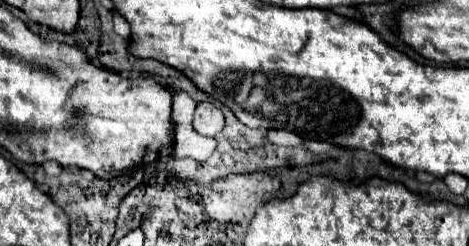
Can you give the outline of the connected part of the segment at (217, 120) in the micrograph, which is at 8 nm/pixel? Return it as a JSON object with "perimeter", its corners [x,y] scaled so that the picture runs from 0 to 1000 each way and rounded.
{"perimeter":[[[433,411],[420,427],[416,443],[416,484],[412,484],[412,524],[437,557],[458,557],[480,508],[480,476],[471,459],[471,443],[463,443],[458,427]]]}

